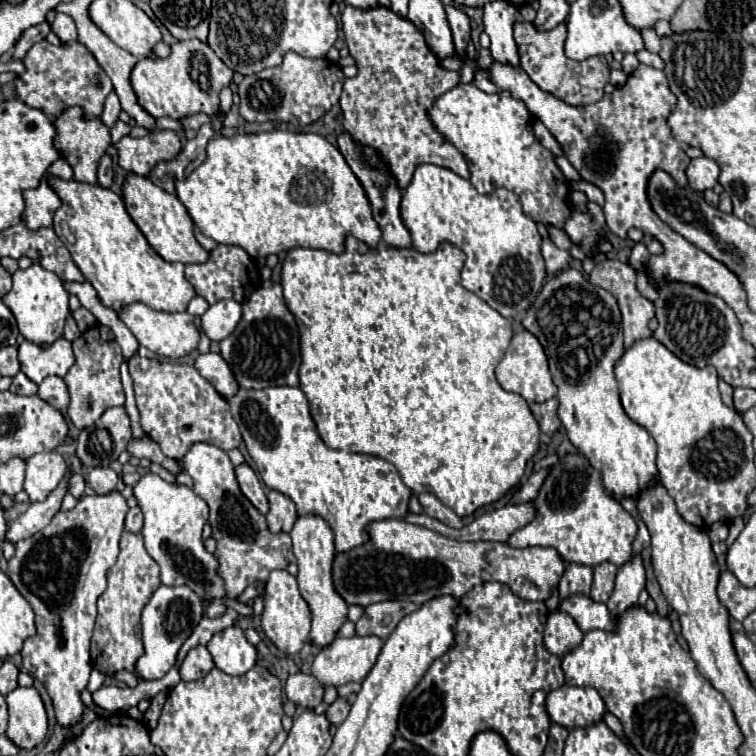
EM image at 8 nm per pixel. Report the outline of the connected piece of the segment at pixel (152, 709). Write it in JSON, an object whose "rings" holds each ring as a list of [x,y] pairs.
{"rings":[[[158,693],[150,700],[150,707],[143,714],[143,722],[150,730],[153,730],[157,726],[166,699],[167,695],[165,693]]]}

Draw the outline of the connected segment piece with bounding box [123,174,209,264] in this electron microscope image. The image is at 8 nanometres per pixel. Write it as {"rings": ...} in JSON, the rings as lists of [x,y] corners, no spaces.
{"rings":[[[127,174],[123,182],[123,200],[131,220],[137,224],[137,228],[143,232],[147,242],[161,258],[165,258],[167,262],[183,262],[183,264],[205,262],[209,258],[207,250],[203,250],[195,240],[193,222],[177,196],[155,186],[147,176]]]}

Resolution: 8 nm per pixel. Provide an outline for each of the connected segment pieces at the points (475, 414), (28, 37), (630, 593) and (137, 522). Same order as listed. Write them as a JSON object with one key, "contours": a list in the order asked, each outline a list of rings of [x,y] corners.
{"contours":[[[[349,236],[345,246],[347,248],[343,254],[333,254],[325,250],[289,250],[281,270],[285,302],[293,312],[301,334],[303,364],[299,368],[299,380],[301,380],[299,388],[305,392],[309,400],[311,416],[317,424],[317,432],[329,448],[343,450],[343,452],[373,454],[391,462],[397,468],[403,484],[409,486],[415,494],[421,494],[423,490],[431,492],[445,506],[451,506],[455,514],[459,514],[461,518],[471,516],[477,508],[497,502],[511,488],[515,488],[525,474],[527,460],[535,456],[539,450],[541,430],[529,410],[527,400],[515,392],[503,390],[495,378],[495,368],[501,362],[513,336],[511,322],[503,318],[497,310],[493,310],[487,302],[483,302],[479,296],[475,296],[473,292],[461,286],[461,268],[465,264],[465,254],[451,244],[441,244],[431,254],[419,254],[413,248],[399,250],[399,248],[383,246],[381,250],[379,248],[369,250],[363,242],[357,242],[355,238]]],[[[43,22],[43,24],[37,24],[37,26],[31,26],[31,28],[27,28],[23,34],[21,34],[21,38],[19,38],[19,42],[15,44],[15,52],[13,52],[13,58],[23,58],[23,54],[27,54],[27,50],[35,44],[35,42],[39,42],[39,40],[43,40],[47,34],[49,34],[49,22]]],[[[631,556],[615,578],[615,590],[607,602],[611,614],[623,614],[639,598],[639,592],[645,588],[645,568],[641,556]]],[[[135,506],[135,508],[131,508],[127,512],[125,530],[129,530],[129,532],[141,532],[141,528],[143,528],[143,512],[141,512],[139,506]]]]}

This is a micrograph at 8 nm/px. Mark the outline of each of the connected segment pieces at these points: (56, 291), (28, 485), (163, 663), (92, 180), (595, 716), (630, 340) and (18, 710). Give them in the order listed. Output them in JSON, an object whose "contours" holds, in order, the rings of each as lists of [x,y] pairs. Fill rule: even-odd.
{"contours":[[[[33,264],[27,270],[17,270],[13,274],[13,288],[3,296],[3,302],[11,308],[15,314],[19,332],[29,342],[35,342],[43,348],[51,346],[57,338],[63,338],[63,326],[69,316],[69,294],[63,288],[63,282],[57,274],[41,268],[39,264]]],[[[55,450],[35,454],[27,460],[25,472],[25,492],[31,502],[43,502],[65,478],[67,464],[63,456]]],[[[159,586],[141,614],[141,628],[143,628],[143,644],[145,654],[137,662],[137,676],[145,680],[161,678],[173,664],[179,646],[189,638],[193,628],[203,618],[203,602],[189,586]]],[[[75,106],[71,110],[65,110],[59,118],[55,118],[55,128],[57,128],[55,146],[59,148],[61,156],[67,158],[67,162],[73,166],[73,172],[77,172],[77,182],[97,186],[97,166],[99,166],[101,156],[105,154],[105,150],[111,144],[107,126],[103,126],[99,118],[83,120],[83,110],[79,110]]],[[[565,684],[547,694],[547,712],[555,724],[567,730],[587,728],[603,720],[605,702],[593,686],[579,688]]],[[[601,260],[595,264],[593,272],[589,274],[589,282],[599,286],[599,288],[605,288],[609,290],[617,304],[619,304],[619,310],[623,314],[623,332],[625,332],[625,348],[631,348],[637,340],[645,340],[645,338],[651,338],[653,332],[649,330],[649,320],[655,316],[655,304],[645,300],[637,288],[635,288],[635,270],[625,264],[625,262],[619,262],[619,260]]],[[[17,686],[7,696],[9,728],[7,736],[19,748],[37,746],[47,734],[47,712],[35,686]]]]}

